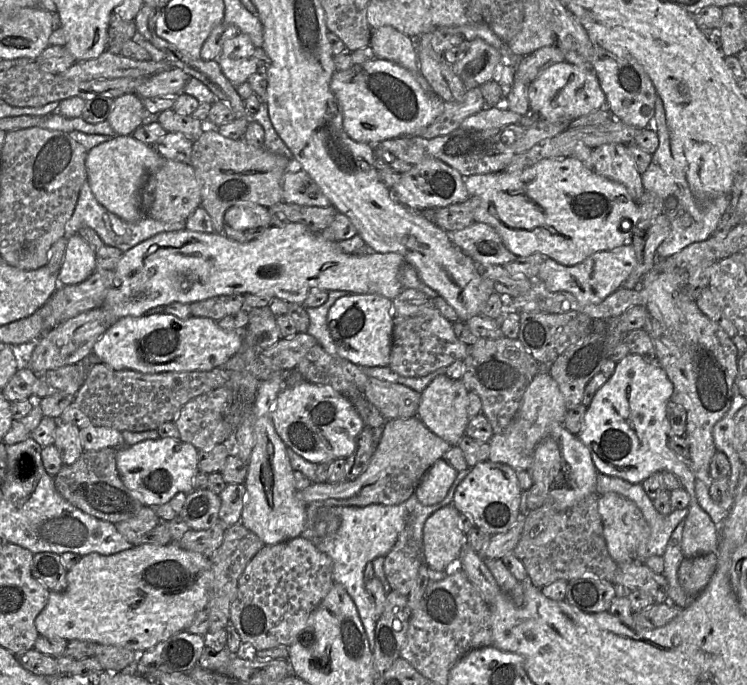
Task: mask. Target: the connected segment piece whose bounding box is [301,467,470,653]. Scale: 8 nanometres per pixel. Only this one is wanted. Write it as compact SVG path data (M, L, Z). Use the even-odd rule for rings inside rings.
M468 467L463 471L458 471L455 481L451 485L445 498L433 505L423 505L413 493L406 501L396 505L374 503L367 506L334 506L333 509L337 509L337 514L341 518L341 524L335 534L327 537L317 536L314 529L314 522L318 509L325 505L319 503L310 503L307 505L306 522L301 536L312 541L318 550L324 552L332 559L332 575L334 583L342 585L352 598L357 608L372 653L376 619L373 613L373 606L364 586L364 569L366 564L372 562L379 556L385 557L396 543L398 535L406 525L412 527L415 540L419 544L419 548L422 549L423 527L425 521L432 513L453 502L455 490L466 477L469 470L470 468Z

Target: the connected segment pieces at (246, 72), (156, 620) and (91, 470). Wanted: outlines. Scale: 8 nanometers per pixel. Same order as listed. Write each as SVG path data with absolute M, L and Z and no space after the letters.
M241 32L225 41L217 61L235 88L247 82L248 77L257 70L255 49L250 37Z
M175 543L166 545L141 544L112 555L89 553L82 556L79 561L66 573L66 588L63 591L50 591L46 605L35 619L35 627L39 635L47 638L62 638L67 641L82 640L95 644L114 645L133 651L146 651L169 637L186 630L197 614L206 607L209 601L213 581L213 568L209 558L200 553L184 550Z
M114 448L84 451L73 464L63 464L53 478L56 490L65 500L84 513L113 524L133 517L143 507L124 485L117 470L116 453Z

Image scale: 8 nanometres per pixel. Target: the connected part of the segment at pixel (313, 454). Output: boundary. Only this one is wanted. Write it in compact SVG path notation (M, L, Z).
M306 380L281 390L271 418L286 447L316 464L349 457L356 451L357 438L365 427L363 419L348 398L329 385Z

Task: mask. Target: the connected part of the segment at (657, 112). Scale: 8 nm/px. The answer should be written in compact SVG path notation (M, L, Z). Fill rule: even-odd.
M657 94L655 100L653 129L657 133L659 145L651 154L652 159L647 170L641 174L641 181L645 191L656 194L663 203L663 214L670 222L669 235L658 246L656 254L660 259L668 258L686 246L708 239L718 230L718 224L725 213L730 197L721 195L706 203L699 203L693 196L685 173L675 161L671 153L670 132L667 125L666 113L661 97Z

